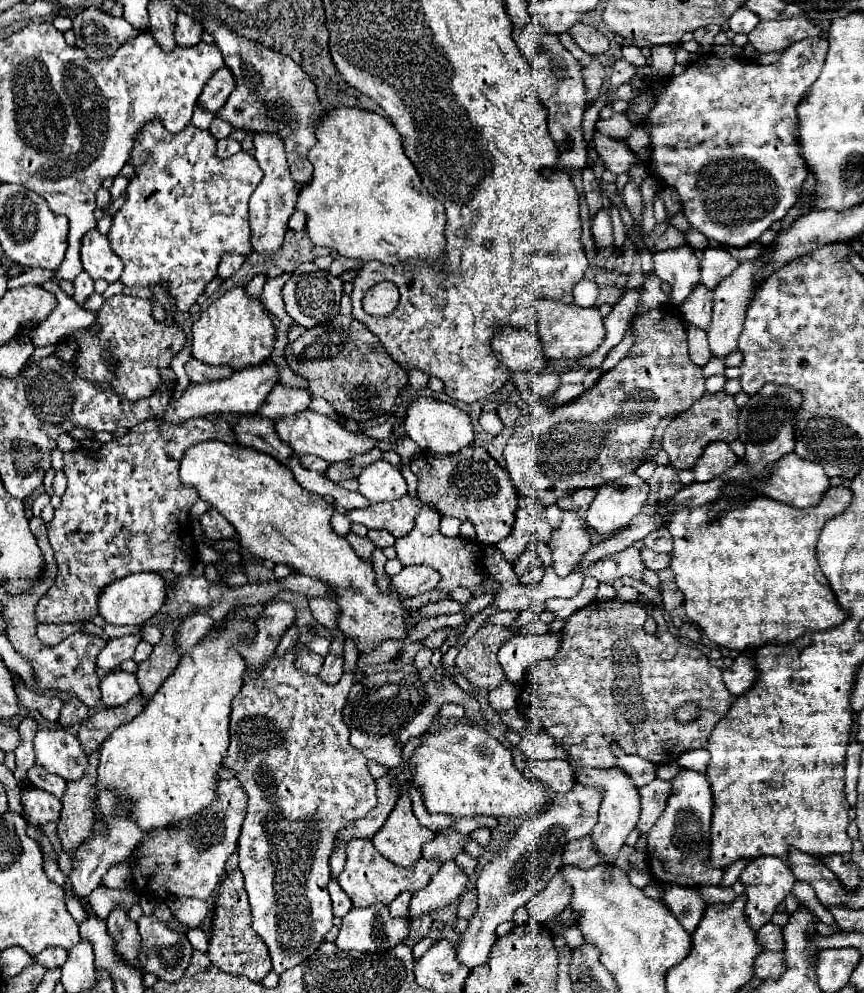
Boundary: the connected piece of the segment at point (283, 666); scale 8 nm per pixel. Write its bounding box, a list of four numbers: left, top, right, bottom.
[225,644,377,976]

